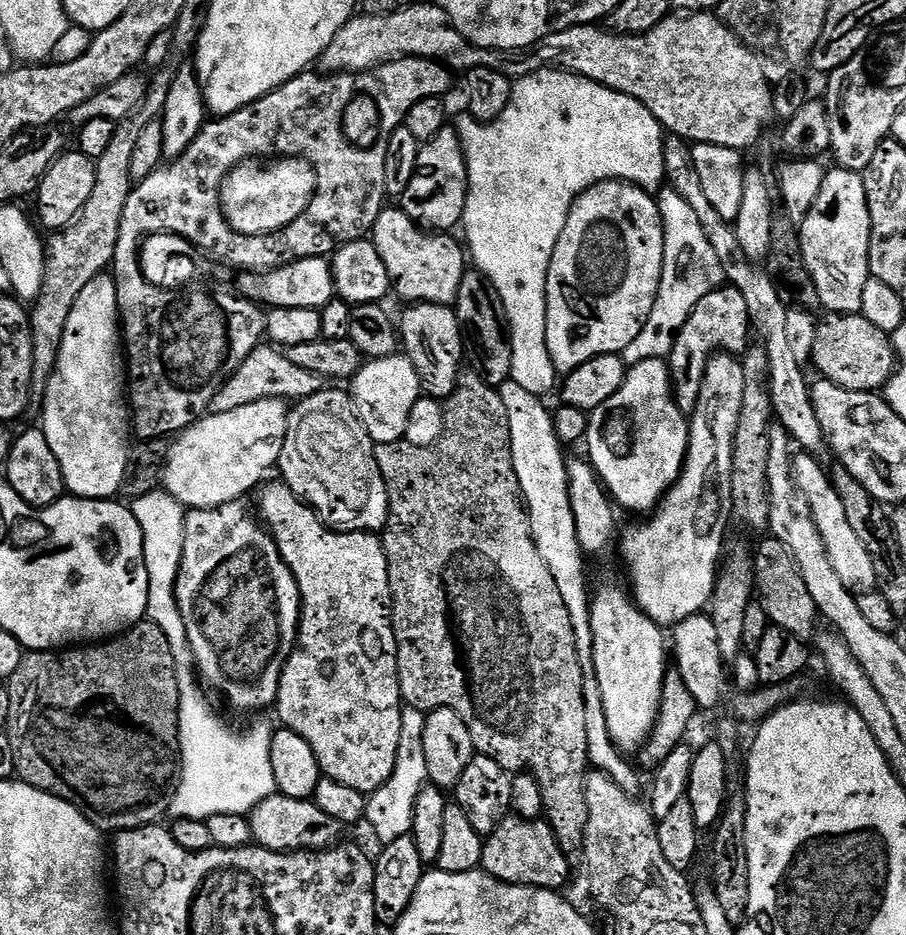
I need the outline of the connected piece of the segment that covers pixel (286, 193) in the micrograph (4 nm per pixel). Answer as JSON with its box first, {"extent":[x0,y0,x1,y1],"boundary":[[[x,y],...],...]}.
{"extent":[219,159,316,236],"boundary":[[[277,159],[275,162],[265,163],[265,168],[256,162],[245,162],[238,165],[225,178],[219,189],[220,205],[228,224],[240,236],[269,236],[273,232],[290,226],[310,206],[311,199],[316,192],[316,170],[307,159]]]}

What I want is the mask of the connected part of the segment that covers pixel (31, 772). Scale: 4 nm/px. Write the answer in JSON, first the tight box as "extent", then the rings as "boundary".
{"extent":[7,618,180,834],"boundary":[[[145,618],[127,632],[109,639],[107,642],[96,642],[91,646],[69,647],[57,651],[25,651],[22,666],[7,677],[10,690],[10,739],[16,770],[19,779],[38,790],[48,792],[52,796],[70,802],[101,833],[115,834],[131,828],[145,828],[148,824],[163,821],[163,816],[171,809],[172,799],[180,785],[180,679],[176,676],[174,654],[170,650],[170,642],[166,642],[166,634],[158,630],[158,626]]]}

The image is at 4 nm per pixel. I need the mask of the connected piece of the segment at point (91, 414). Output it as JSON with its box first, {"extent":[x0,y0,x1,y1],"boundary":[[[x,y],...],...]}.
{"extent":[42,274,130,500],"boundary":[[[101,274],[78,294],[78,302],[74,302],[74,310],[70,310],[70,318],[66,322],[66,334],[62,338],[62,350],[58,354],[56,373],[48,379],[48,390],[42,397],[44,404],[44,424],[42,430],[46,434],[46,442],[50,442],[50,450],[54,450],[54,458],[62,466],[64,475],[64,487],[71,495],[81,500],[106,500],[115,497],[122,486],[122,474],[126,474],[126,462],[130,451],[127,436],[130,436],[130,400],[126,395],[126,356],[122,351],[122,325],[120,322],[120,311],[116,301],[116,283],[112,281],[111,275]]]}

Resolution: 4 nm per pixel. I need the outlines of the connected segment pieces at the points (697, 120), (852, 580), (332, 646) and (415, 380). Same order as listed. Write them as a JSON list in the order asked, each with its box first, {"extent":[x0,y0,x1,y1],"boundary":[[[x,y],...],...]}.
[{"extent":[322,2,774,150],"boundary":[[[414,2],[406,10],[398,10],[389,16],[366,16],[363,14],[353,16],[351,20],[346,22],[346,26],[342,26],[342,30],[338,30],[338,34],[334,34],[334,42],[330,42],[330,46],[326,46],[322,57],[322,65],[324,64],[323,71],[328,74],[339,72],[371,73],[373,70],[379,69],[381,66],[405,56],[421,56],[427,60],[439,60],[441,64],[452,70],[457,70],[456,68],[460,68],[459,70],[489,68],[490,70],[498,70],[510,78],[529,76],[535,72],[540,72],[543,68],[559,68],[566,72],[585,76],[599,84],[605,84],[607,88],[615,92],[621,92],[627,96],[634,97],[638,102],[642,102],[642,106],[646,106],[646,110],[650,110],[650,114],[654,114],[654,118],[658,121],[660,127],[664,129],[665,133],[681,136],[682,139],[692,144],[713,144],[714,146],[726,146],[727,148],[735,148],[737,150],[754,147],[759,142],[760,135],[767,130],[768,123],[774,120],[774,109],[772,106],[773,85],[770,83],[770,80],[768,84],[768,76],[764,73],[764,64],[756,57],[759,55],[753,49],[747,48],[715,15],[688,14],[680,19],[684,20],[675,20],[675,18],[663,20],[661,24],[654,26],[654,30],[650,30],[644,36],[618,36],[611,30],[605,30],[603,27],[600,29],[600,26],[579,24],[561,32],[551,32],[546,38],[542,38],[536,44],[531,44],[528,48],[520,48],[516,52],[497,52],[490,48],[478,48],[475,44],[471,44],[459,30],[452,27],[452,21],[449,20],[447,14],[434,2],[428,2],[428,4]]]},{"extent":[792,454,876,593],"boundary":[[[796,454],[792,458],[792,477],[800,487],[800,493],[808,499],[808,505],[812,511],[812,520],[816,523],[817,532],[826,548],[830,566],[834,566],[834,574],[842,578],[842,582],[857,593],[866,593],[876,588],[874,564],[871,562],[870,554],[862,544],[853,527],[846,519],[846,511],[842,499],[835,492],[831,477],[820,465],[821,461],[815,456],[807,454]]]},{"extent":[258,482,402,794],"boundary":[[[283,482],[265,483],[259,489],[260,512],[258,516],[272,533],[272,541],[278,546],[281,558],[294,574],[300,591],[300,631],[296,637],[296,646],[288,661],[284,663],[282,678],[278,686],[274,712],[280,715],[280,724],[289,728],[298,738],[306,738],[310,750],[314,750],[314,758],[318,758],[321,773],[334,782],[342,782],[342,786],[350,786],[350,790],[358,790],[365,794],[377,792],[390,774],[394,774],[394,762],[398,758],[398,738],[402,738],[402,701],[400,698],[400,679],[398,678],[398,658],[396,657],[396,635],[392,629],[392,591],[388,581],[388,559],[384,553],[381,537],[376,534],[333,530],[320,521],[319,516],[309,504],[297,498],[294,490]]]},{"extent":[350,354,422,444],"boundary":[[[397,354],[368,360],[350,381],[350,395],[356,414],[370,434],[373,444],[389,444],[404,439],[406,422],[410,422],[410,410],[414,402],[422,399],[418,370],[406,354]]]}]

